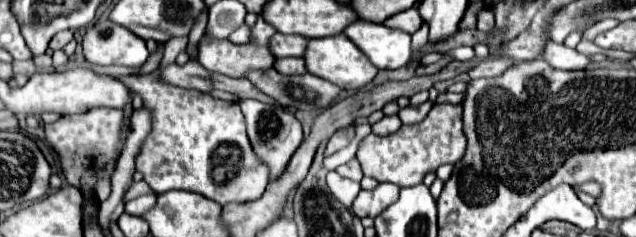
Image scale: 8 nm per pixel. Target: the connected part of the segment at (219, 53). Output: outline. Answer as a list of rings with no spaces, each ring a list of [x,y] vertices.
[[[258,16],[256,26],[252,28],[254,42],[236,46],[228,40],[202,40],[198,62],[208,70],[230,78],[244,78],[252,70],[272,68],[276,58],[268,50],[268,40],[274,32],[276,30]]]

